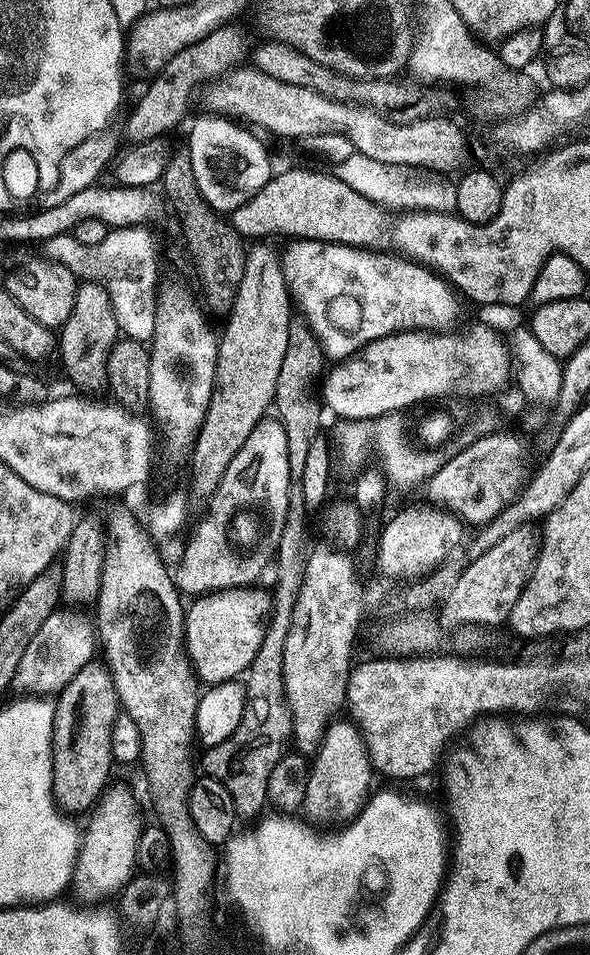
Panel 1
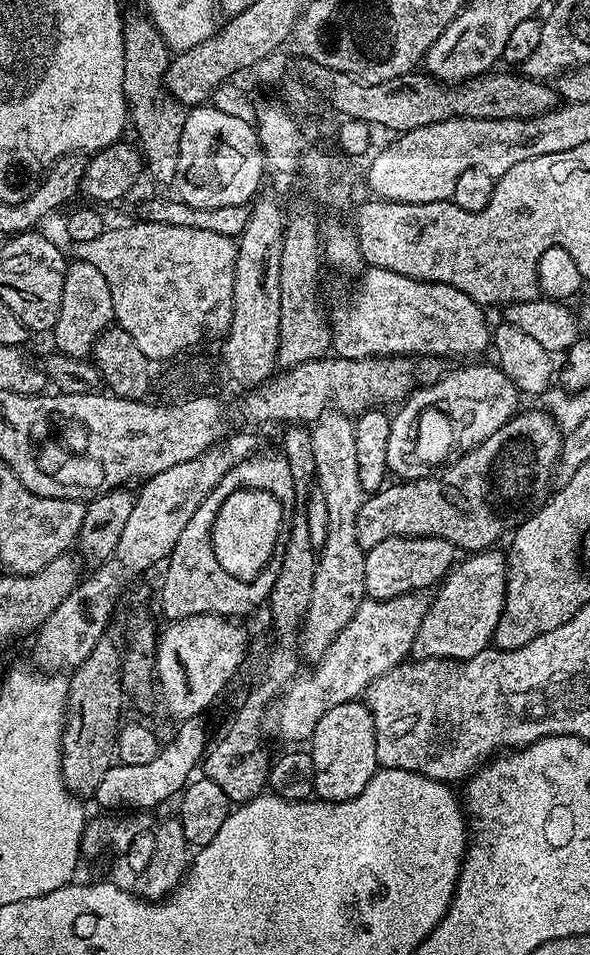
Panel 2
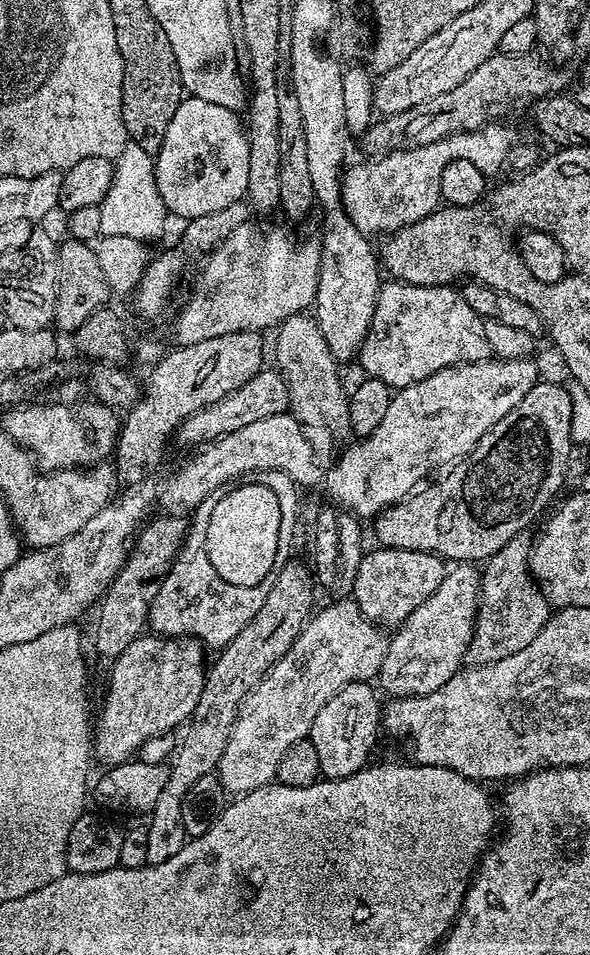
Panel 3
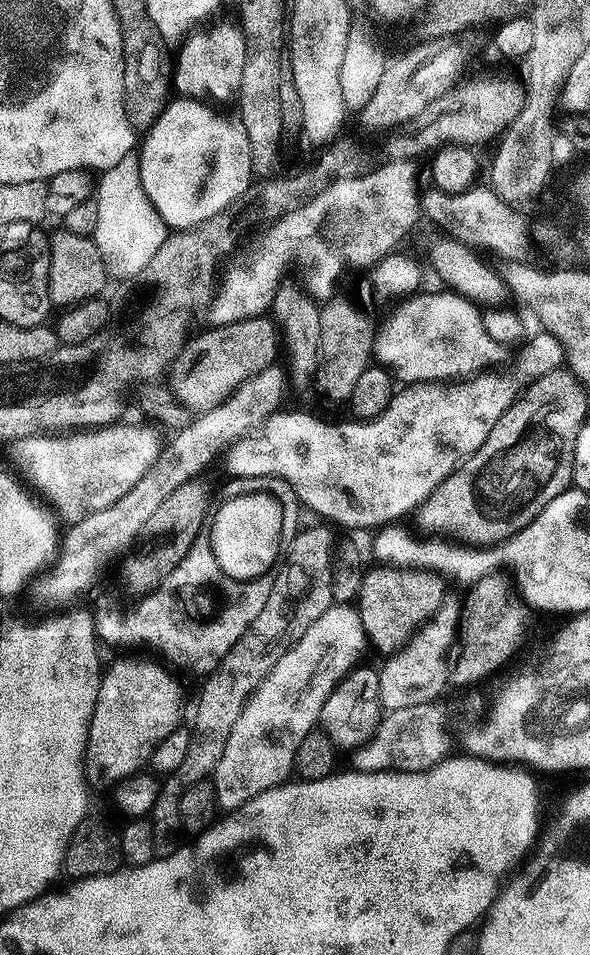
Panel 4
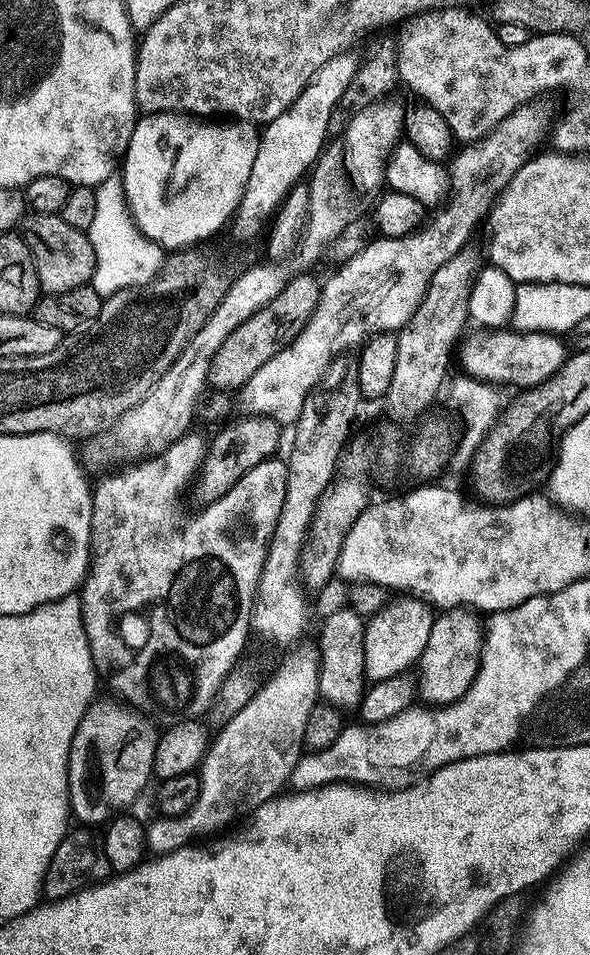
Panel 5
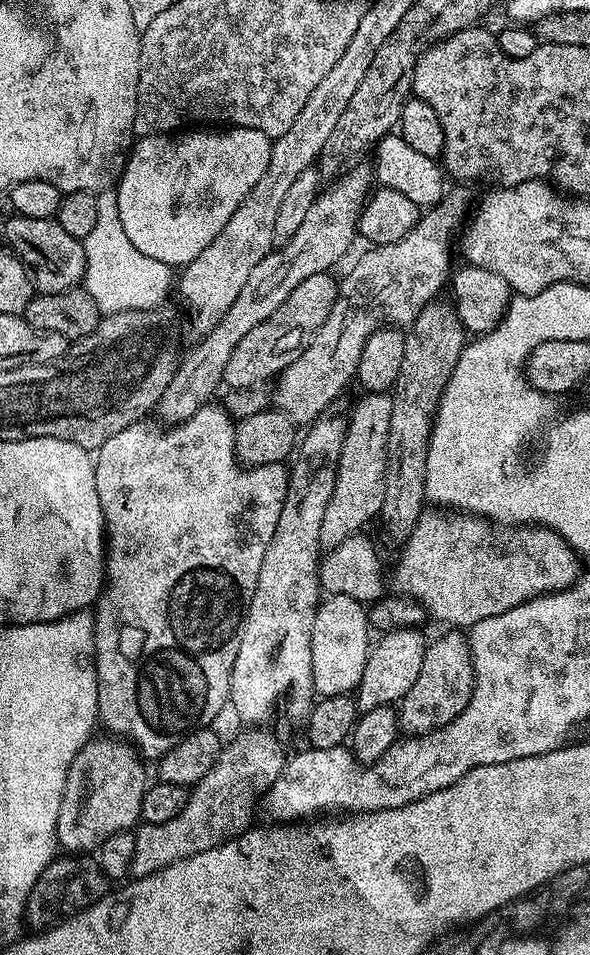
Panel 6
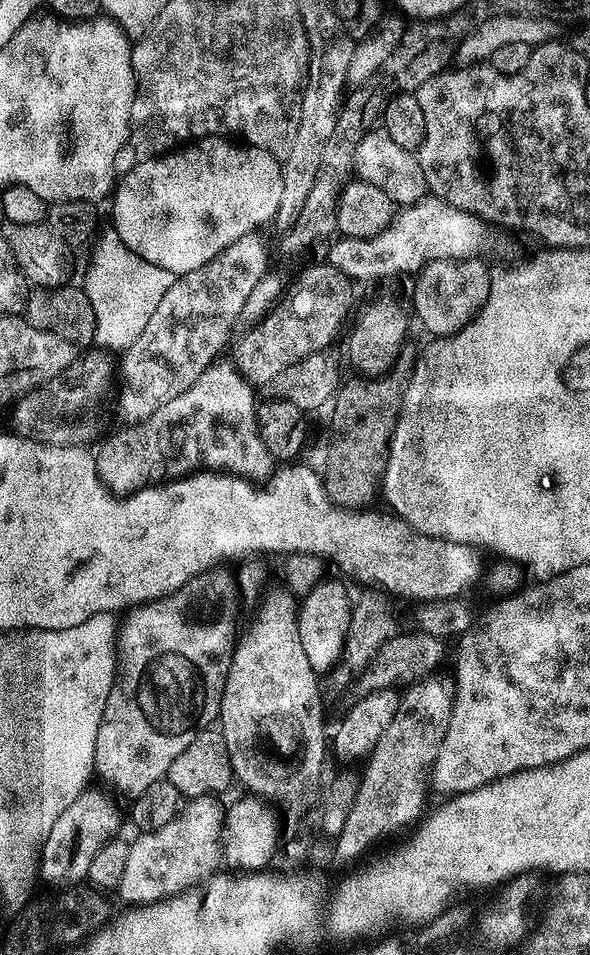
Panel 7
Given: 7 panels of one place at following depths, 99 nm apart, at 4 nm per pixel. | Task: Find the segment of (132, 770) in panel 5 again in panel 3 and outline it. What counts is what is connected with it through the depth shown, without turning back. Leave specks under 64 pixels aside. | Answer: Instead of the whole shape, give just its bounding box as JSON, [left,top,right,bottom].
[94,634,206,766]

